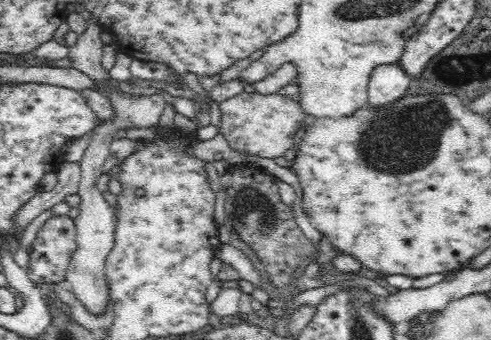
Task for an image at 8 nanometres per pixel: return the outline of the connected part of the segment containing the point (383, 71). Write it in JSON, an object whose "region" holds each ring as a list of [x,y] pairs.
{"region":[[[396,64],[374,68],[365,82],[366,106],[380,108],[394,102],[406,94],[413,79]]]}

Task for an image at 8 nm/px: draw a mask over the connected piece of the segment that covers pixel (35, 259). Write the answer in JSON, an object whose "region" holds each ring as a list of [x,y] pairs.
{"region":[[[52,214],[40,222],[28,244],[28,269],[26,276],[34,283],[56,283],[64,280],[70,255],[76,248],[75,228],[72,218],[66,214]]]}

